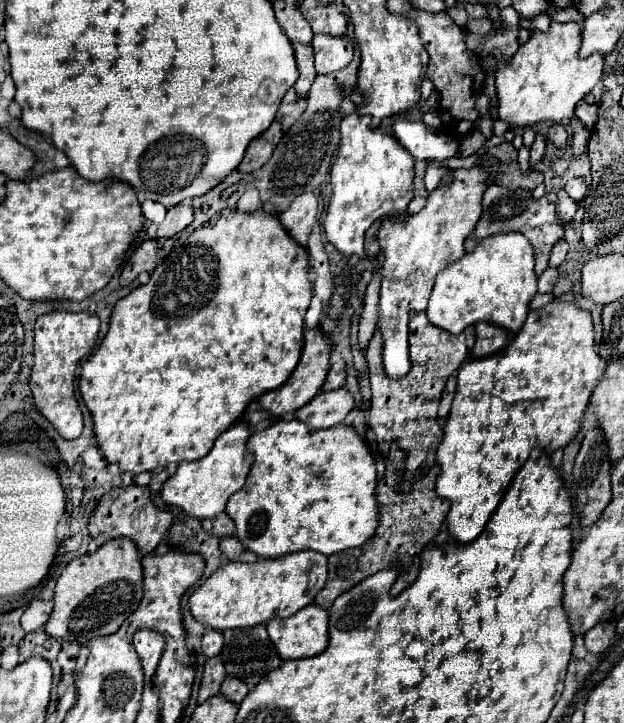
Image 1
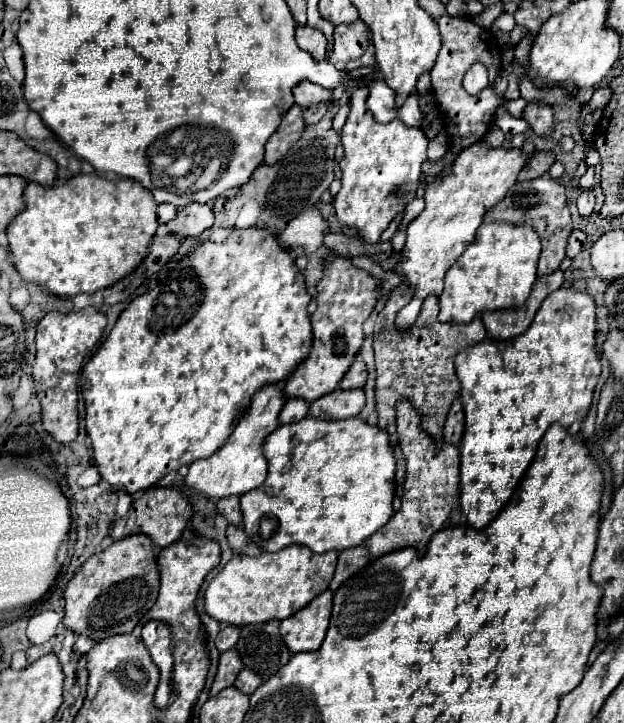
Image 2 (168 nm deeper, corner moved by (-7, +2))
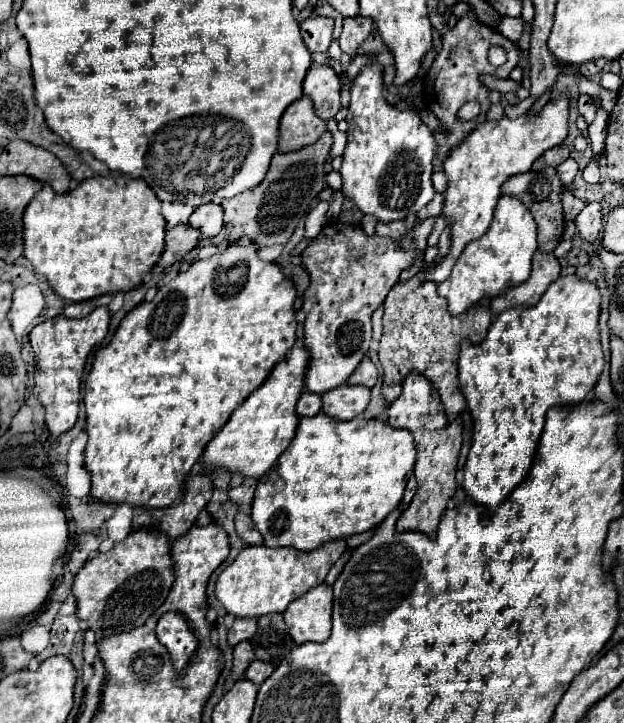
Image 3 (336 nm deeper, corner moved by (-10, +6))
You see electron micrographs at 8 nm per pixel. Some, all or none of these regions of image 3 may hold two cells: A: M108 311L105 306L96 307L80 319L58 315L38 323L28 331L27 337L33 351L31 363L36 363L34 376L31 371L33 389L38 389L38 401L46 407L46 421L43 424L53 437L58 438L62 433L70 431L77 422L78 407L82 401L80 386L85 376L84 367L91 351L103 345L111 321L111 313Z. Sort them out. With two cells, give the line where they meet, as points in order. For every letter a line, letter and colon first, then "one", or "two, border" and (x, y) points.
A: one

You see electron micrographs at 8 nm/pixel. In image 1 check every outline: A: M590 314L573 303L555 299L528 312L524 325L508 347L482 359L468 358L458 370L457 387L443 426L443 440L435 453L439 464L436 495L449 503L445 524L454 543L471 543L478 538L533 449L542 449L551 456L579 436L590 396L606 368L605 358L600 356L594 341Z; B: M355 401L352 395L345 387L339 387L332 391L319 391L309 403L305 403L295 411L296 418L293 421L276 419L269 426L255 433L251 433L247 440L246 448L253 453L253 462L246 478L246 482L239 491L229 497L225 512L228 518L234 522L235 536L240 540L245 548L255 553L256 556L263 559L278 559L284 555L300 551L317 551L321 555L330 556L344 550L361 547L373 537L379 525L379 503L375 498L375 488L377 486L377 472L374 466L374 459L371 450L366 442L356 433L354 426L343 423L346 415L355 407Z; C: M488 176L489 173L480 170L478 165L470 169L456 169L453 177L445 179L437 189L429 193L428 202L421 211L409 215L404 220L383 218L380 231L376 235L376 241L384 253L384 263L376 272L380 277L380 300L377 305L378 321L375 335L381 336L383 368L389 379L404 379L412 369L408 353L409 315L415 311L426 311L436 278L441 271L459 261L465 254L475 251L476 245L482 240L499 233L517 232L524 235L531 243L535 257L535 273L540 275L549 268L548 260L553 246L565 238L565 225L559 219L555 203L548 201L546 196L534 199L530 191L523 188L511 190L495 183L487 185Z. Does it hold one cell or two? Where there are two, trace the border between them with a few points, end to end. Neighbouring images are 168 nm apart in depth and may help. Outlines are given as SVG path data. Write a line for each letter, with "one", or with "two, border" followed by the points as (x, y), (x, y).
A: one
B: two, border (295, 420), (306, 424), (312, 429), (332, 426), (339, 422), (342, 423)
C: two, border (488, 185), (481, 196), (479, 219), (463, 242), (465, 253)

